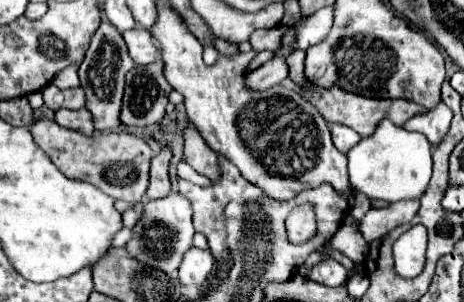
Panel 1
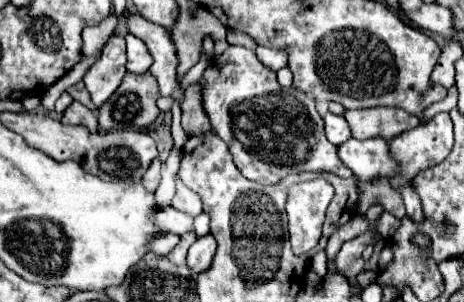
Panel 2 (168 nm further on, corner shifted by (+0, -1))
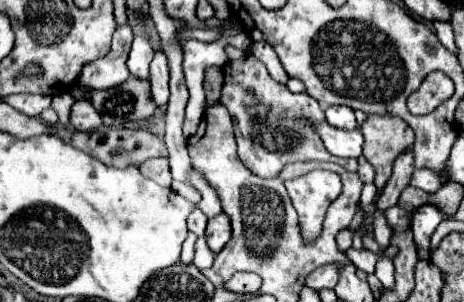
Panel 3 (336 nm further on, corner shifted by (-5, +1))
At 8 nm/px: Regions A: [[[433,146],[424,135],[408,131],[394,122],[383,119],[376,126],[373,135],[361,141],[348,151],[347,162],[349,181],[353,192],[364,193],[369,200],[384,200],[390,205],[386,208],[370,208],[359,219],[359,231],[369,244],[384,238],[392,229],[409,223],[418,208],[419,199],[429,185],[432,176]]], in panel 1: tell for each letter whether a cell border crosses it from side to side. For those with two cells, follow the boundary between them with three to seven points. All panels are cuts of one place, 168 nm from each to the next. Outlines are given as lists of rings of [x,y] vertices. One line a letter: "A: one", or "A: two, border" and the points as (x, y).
A: two, border (418, 200), (399, 200), (390, 204)

